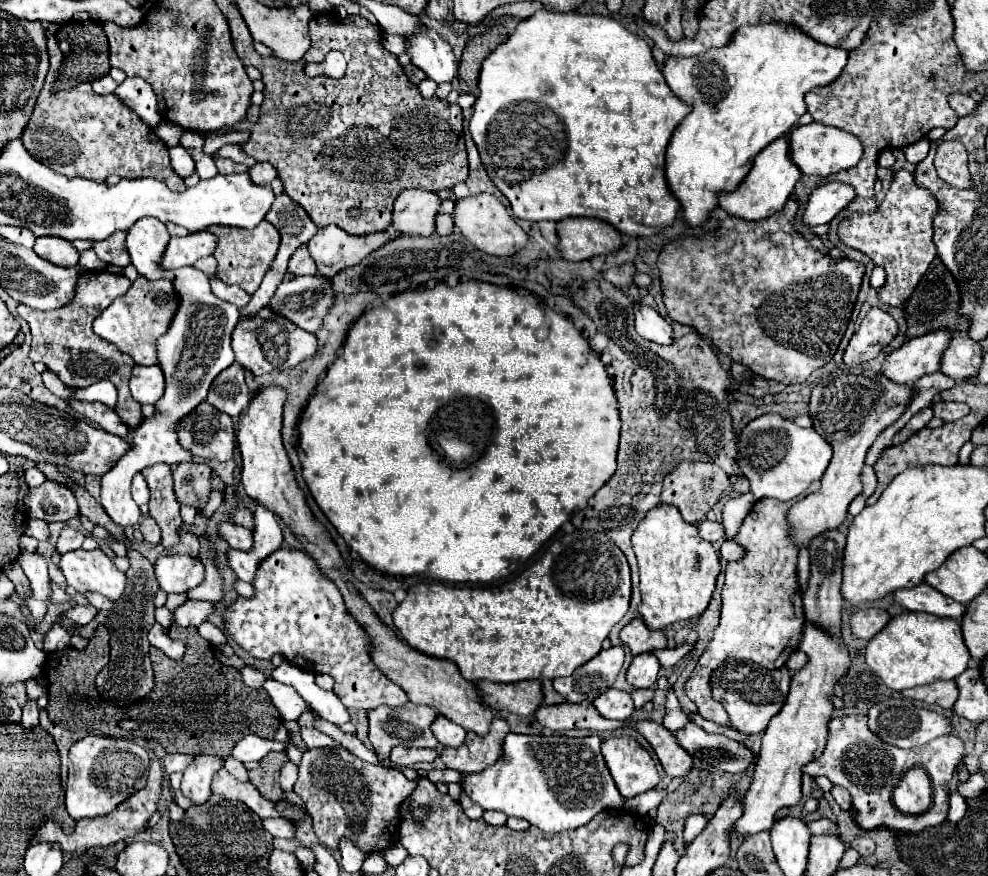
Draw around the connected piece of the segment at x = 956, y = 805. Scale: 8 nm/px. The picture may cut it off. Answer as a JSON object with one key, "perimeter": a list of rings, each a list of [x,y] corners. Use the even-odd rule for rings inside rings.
{"perimeter":[[[952,794],[952,796],[950,796],[950,812],[948,812],[948,820],[958,822],[964,814],[966,814],[966,800],[964,800],[960,794]]]}

